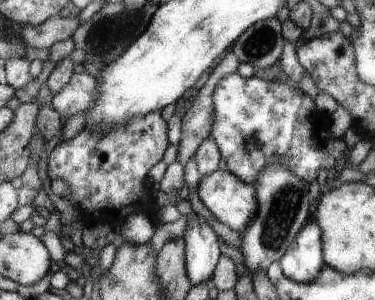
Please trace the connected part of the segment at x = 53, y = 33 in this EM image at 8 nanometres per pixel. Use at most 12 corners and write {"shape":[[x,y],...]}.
{"shape":[[50,17],[45,24],[25,26],[21,39],[49,49],[71,38],[78,19]]}

